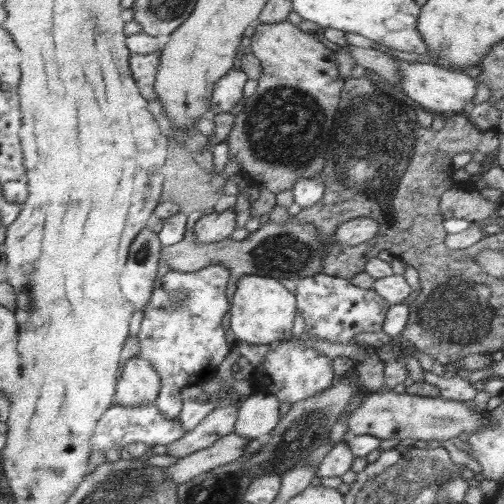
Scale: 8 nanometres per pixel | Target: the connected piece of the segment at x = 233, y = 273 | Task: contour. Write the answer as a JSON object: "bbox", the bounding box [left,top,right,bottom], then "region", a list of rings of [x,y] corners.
{"bbox":[159,217,325,308],"region":[[[295,217],[282,227],[269,220],[242,242],[236,242],[229,237],[219,242],[200,245],[195,242],[193,230],[188,229],[185,230],[184,239],[180,240],[180,243],[161,248],[159,264],[166,264],[172,272],[196,272],[211,264],[226,267],[230,278],[226,284],[226,298],[231,308],[236,284],[244,275],[252,274],[276,280],[288,278],[296,281],[322,272],[321,261],[325,247],[317,232],[318,230],[311,225],[300,225]]]}

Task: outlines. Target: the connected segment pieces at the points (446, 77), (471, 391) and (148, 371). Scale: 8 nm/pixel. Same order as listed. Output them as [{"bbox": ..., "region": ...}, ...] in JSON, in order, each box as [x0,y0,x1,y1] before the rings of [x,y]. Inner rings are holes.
[{"bbox":[396,57,478,116],"region":[[[396,57],[396,61],[400,65],[400,82],[396,85],[400,85],[405,94],[419,104],[422,109],[445,116],[453,113],[461,114],[464,106],[468,106],[476,96],[478,83],[476,83],[476,79],[466,73],[450,72],[432,62],[408,62],[400,60],[398,57]]]},{"bbox":[423,371,476,402],"region":[[[423,371],[423,380],[437,386],[440,397],[458,402],[468,402],[476,396],[476,388],[468,381],[456,374],[439,374]]]},{"bbox":[116,357,161,406],"region":[[[132,357],[123,366],[116,386],[116,402],[120,406],[155,404],[160,392],[161,378],[144,358]]]}]

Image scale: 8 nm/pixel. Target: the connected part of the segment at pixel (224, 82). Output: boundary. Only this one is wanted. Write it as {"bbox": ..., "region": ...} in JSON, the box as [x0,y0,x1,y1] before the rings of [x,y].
{"bbox":[208,69,248,114],"region":[[[230,69],[212,89],[212,102],[208,105],[209,114],[228,112],[239,100],[242,100],[242,90],[248,80],[245,72],[240,69]]]}

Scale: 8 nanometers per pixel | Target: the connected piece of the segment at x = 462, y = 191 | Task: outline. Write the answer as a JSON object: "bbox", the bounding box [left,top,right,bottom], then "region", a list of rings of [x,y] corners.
{"bbox":[439,188,499,222],"region":[[[454,188],[442,194],[439,210],[442,219],[466,219],[470,222],[483,221],[490,217],[499,204],[482,197],[480,192],[470,188]]]}

